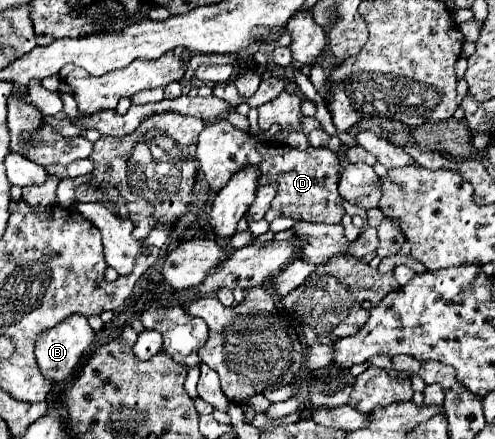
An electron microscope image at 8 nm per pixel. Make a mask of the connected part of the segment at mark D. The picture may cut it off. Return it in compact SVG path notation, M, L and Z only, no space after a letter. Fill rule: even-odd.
M219 120L215 124L205 126L205 130L199 134L197 162L213 190L221 190L225 182L233 176L233 172L245 168L247 164L255 164L261 168L259 184L279 184L277 196L271 202L271 206L277 208L283 216L325 224L337 224L343 218L345 210L341 206L341 196L337 192L339 156L333 154L329 148L307 148L307 152L301 152L287 144L271 146L267 142L257 142L253 134L237 130L227 120Z

